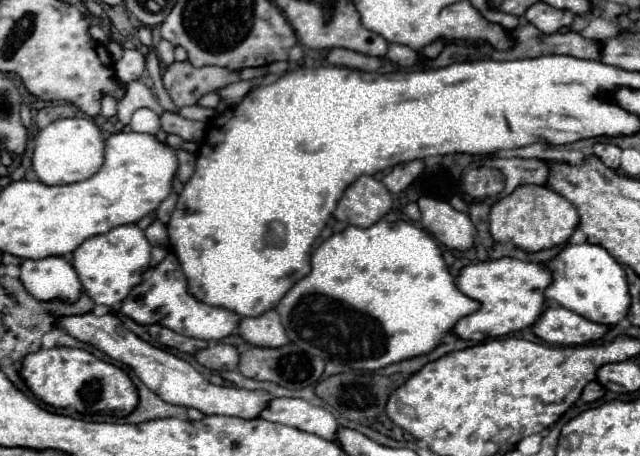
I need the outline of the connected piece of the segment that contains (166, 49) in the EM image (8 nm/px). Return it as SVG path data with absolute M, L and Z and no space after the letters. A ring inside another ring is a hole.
M160 41L160 45L156 47L156 51L158 51L158 55L160 55L160 59L162 59L162 63L164 65L170 65L172 63L172 53L174 53L174 45L172 43L168 43L168 41Z

